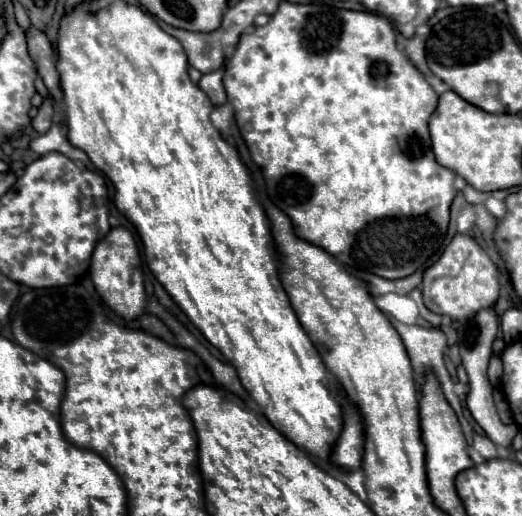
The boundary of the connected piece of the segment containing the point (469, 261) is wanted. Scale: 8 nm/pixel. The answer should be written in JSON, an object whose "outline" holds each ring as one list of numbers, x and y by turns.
{"outline":[[454,235,442,257,424,271,424,305,430,311,438,315,448,315,456,321,470,319,472,315,476,315,476,311,492,307,492,303,496,303,498,299,498,291,498,269,490,261,488,253,470,235]]}

